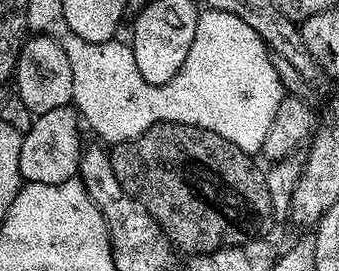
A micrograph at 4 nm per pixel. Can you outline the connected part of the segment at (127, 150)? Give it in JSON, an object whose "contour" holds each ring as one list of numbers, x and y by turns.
{"contour":[[158,123,135,139,113,144,110,151,116,181,120,181,122,188,135,201,144,205,171,244,190,252,190,255,206,255,222,247,259,238,270,219,275,218,263,168,258,168,250,159,253,158,232,145,232,141,224,141,224,137,208,129,183,123]]}

